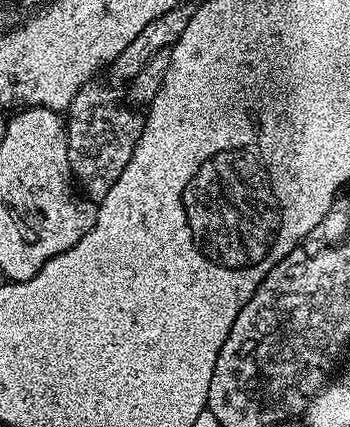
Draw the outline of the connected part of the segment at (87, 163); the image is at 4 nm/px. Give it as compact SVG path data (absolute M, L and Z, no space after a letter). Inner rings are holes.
M85 83L79 86L74 99L69 101L66 110L66 128L68 130L68 158L73 178L89 201L99 203L106 195L106 191L110 191L110 187L118 183L118 175L122 175L126 163L130 163L130 155L134 155L134 147L144 130L144 117L135 113L137 110L125 100L121 90L119 93L118 90L111 89L111 87L116 88L111 84L108 84L109 86L92 84L96 83Z

